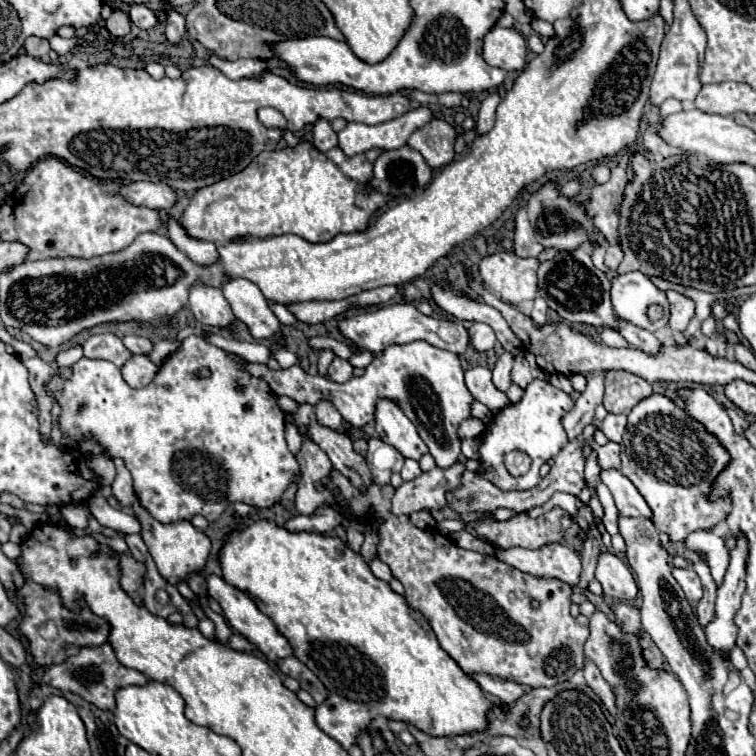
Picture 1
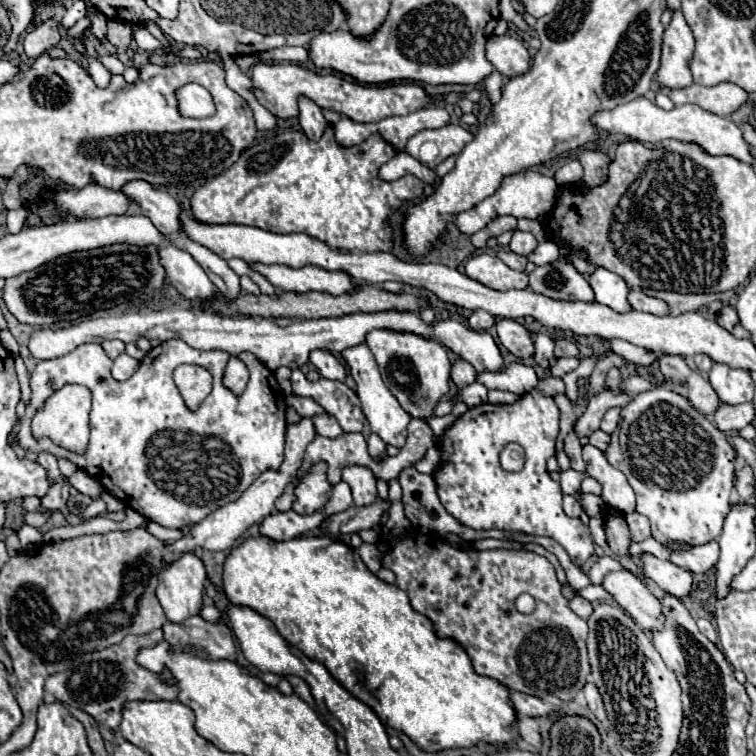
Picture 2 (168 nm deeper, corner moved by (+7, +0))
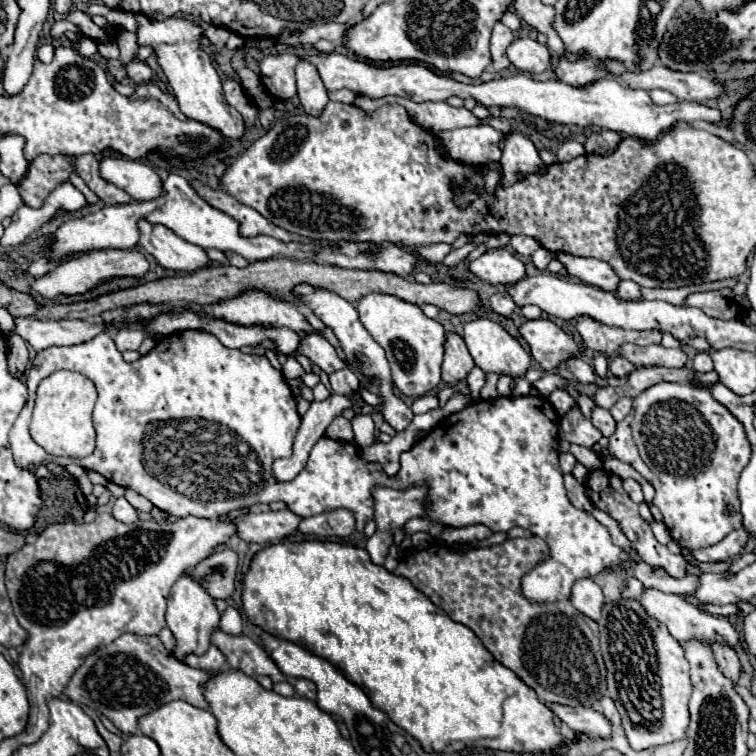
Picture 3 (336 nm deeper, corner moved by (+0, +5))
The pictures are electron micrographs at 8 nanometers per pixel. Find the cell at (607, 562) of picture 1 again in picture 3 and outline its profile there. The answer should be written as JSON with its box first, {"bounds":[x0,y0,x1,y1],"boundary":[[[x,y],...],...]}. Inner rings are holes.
{"bounds":[639,588,741,646],"boundary":[[[643,588],[643,594],[639,598],[639,604],[645,608],[647,616],[653,616],[657,622],[665,624],[667,630],[671,632],[671,636],[679,642],[687,642],[691,638],[699,638],[699,640],[705,640],[705,642],[713,642],[713,640],[719,640],[723,644],[729,644],[729,646],[735,646],[741,636],[739,632],[725,620],[725,618],[717,618],[713,614],[707,614],[707,612],[701,612],[697,606],[689,604],[687,600],[683,600],[681,596],[677,594],[665,594],[657,588]]]}

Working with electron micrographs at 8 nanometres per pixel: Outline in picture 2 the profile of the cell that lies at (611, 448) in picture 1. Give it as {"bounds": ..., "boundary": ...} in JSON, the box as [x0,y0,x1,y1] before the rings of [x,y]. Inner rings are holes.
{"bounds":[590,429,610,451],"boundary":[[[598,429],[598,431],[594,431],[594,433],[590,435],[590,443],[592,443],[594,447],[598,447],[600,451],[606,451],[606,447],[608,447],[608,443],[610,443],[610,435],[604,433],[602,429]]]}

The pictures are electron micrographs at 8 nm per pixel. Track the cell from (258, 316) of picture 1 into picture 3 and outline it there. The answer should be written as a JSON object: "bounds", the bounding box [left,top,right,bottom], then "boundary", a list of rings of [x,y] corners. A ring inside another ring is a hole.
{"bounds":[99,156,163,200],"boundary":[[[103,156],[99,168],[105,180],[125,190],[133,200],[153,200],[153,196],[161,196],[163,180],[143,162],[121,156]]]}

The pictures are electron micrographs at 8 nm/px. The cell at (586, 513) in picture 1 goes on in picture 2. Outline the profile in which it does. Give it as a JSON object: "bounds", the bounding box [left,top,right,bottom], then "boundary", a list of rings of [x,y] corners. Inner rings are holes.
{"bounds":[564,495,582,517],"boundary":[[[564,495],[564,511],[570,517],[580,517],[582,507],[580,507],[580,503],[578,503],[578,499],[574,495]]]}

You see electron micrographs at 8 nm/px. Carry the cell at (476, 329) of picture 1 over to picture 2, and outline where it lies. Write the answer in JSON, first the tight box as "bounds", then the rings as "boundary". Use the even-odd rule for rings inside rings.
{"bounds":[468,309,496,331],"boundary":[[[476,309],[476,311],[472,311],[472,315],[468,317],[468,323],[470,323],[470,327],[472,327],[472,329],[476,329],[476,331],[488,331],[488,329],[492,329],[492,327],[494,327],[496,317],[494,317],[494,315],[490,315],[488,311]]]}

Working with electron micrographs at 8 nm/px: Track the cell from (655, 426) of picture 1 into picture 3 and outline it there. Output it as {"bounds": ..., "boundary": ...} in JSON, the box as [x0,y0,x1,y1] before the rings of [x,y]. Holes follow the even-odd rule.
{"bounds":[609,382,749,550],"boundary":[[[671,382],[647,388],[641,396],[633,398],[633,438],[629,436],[629,430],[621,430],[617,424],[615,434],[609,438],[609,454],[631,464],[653,484],[655,490],[663,484],[661,490],[655,492],[657,500],[653,500],[653,506],[661,510],[671,538],[681,548],[695,550],[713,546],[729,532],[741,528],[741,516],[737,510],[737,480],[749,462],[749,442],[739,420],[731,416],[725,406],[713,400],[707,390]],[[681,460],[683,464],[693,464],[693,468],[679,472]],[[645,464],[657,476],[649,472]],[[658,478],[661,484],[657,484]],[[729,504],[733,504],[731,514],[727,512]]]}

